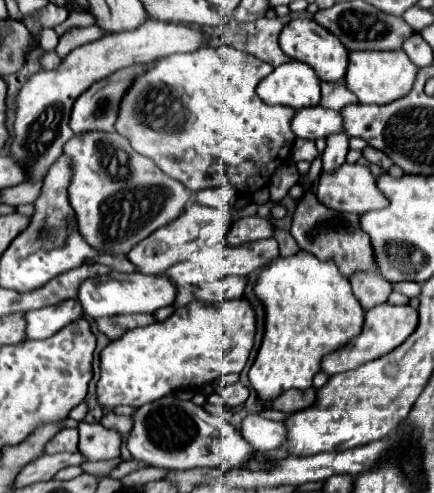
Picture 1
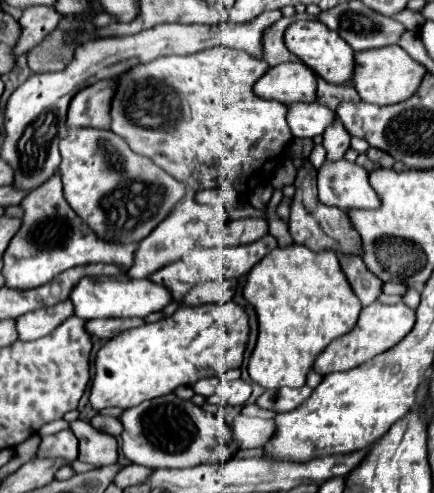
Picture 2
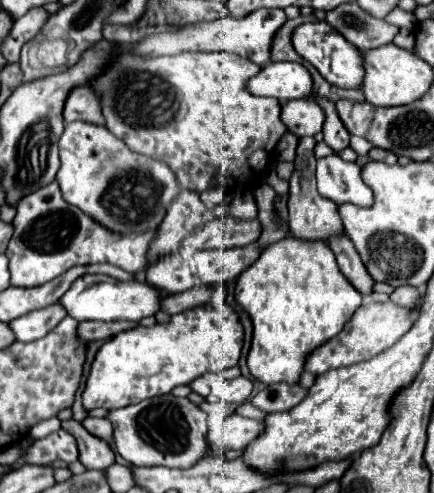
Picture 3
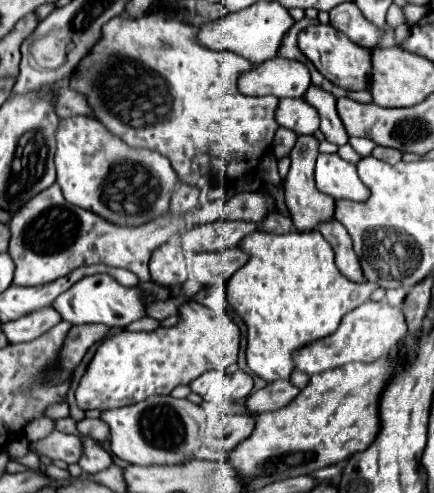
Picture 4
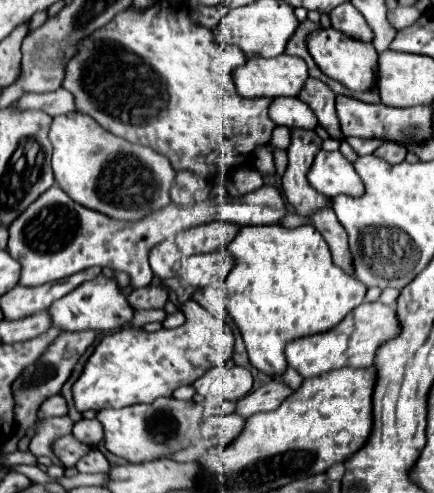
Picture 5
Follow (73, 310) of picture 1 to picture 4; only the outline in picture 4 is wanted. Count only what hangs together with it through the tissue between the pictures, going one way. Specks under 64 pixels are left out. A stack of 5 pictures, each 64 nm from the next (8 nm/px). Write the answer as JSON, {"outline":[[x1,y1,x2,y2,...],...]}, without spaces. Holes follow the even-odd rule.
{"outline":[[44,308,40,312,32,312,20,320,12,320,12,322,4,322,2,324,2,332,6,334,10,344,16,342,30,342,32,338,42,336,44,332,48,332,52,326,56,326,60,322,60,316,56,314,54,308]]}

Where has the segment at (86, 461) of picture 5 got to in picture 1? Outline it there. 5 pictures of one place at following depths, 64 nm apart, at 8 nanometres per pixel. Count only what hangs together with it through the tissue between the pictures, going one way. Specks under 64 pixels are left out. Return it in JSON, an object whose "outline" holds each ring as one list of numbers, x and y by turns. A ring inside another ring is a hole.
{"outline":[[78,424,80,452,86,460,114,460,120,456,122,436,116,430,100,428,100,424]]}

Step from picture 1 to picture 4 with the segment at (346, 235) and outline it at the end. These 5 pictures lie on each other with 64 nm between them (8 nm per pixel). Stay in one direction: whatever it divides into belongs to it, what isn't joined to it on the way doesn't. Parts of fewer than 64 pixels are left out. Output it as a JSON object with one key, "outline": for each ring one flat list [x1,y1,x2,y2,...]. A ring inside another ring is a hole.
{"outline":[[308,134,308,136,298,136,296,146,290,152,290,172,284,180,284,194,286,194,286,206,290,210,290,216,294,220,294,228,298,232,308,232,314,230,322,220,328,220,334,216,334,200,322,192,316,190,314,186,314,164,318,158,318,138]]}

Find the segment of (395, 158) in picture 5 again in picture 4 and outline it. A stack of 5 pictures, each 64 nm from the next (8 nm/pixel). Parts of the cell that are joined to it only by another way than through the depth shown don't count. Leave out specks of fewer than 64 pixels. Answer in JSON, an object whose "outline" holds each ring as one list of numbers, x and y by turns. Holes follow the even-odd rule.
{"outline":[[376,146,372,150,372,156,378,158,378,160,382,160,382,162,388,162,388,164,396,164,396,162,402,160,400,150,396,150,396,148,384,148,384,146]]}

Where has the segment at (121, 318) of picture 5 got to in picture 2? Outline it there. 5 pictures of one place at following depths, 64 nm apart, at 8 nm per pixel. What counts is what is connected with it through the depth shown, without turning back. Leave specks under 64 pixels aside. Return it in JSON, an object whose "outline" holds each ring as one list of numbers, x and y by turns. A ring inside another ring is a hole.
{"outline":[[126,274,122,276,86,276,76,284,72,290,72,296,68,298,74,306,74,316,82,320,92,320,92,318,146,318,152,312,160,312,166,304,172,302,170,292,160,286,150,282,148,278,144,280,134,280,128,278]]}

